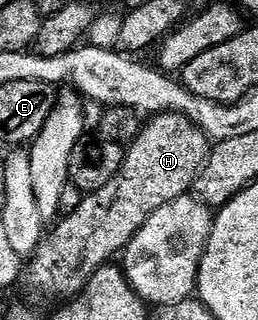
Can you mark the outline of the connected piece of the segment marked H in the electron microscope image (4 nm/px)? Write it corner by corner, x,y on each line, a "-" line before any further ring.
158,113
150,116
146,121
149,122
143,125
125,149
123,163
111,179
111,183
107,183
107,187
99,187
99,191
84,194
79,207
75,207
75,211
64,214
52,226
54,229
50,228
47,235
41,238
41,245
34,251
33,256
28,258
23,269
24,276
29,276
31,288
38,289
49,297
76,298
91,279
91,275
95,275
95,271
110,264
116,258
113,256
117,252
118,256
129,248
130,239
141,230
143,223
152,213
159,211
163,203
171,203
171,199
186,196
196,186
197,177
209,158
211,148
211,142
205,136
205,132
182,113

